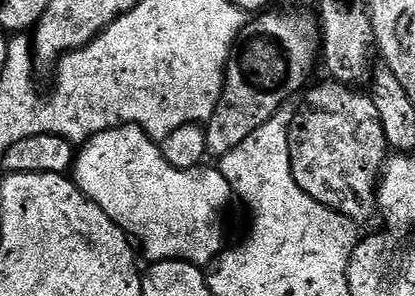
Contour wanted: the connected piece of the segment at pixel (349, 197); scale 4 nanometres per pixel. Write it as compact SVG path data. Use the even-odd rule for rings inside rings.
M326 79L326 84L317 84L304 93L305 101L301 109L293 112L293 122L289 125L291 170L295 182L315 202L343 214L348 220L374 219L377 212L377 186L381 169L385 167L389 143L383 134L383 122L379 122L379 110L375 110L372 95L359 92L356 87Z

